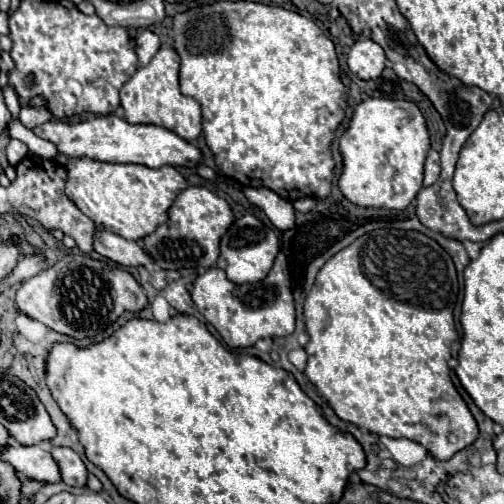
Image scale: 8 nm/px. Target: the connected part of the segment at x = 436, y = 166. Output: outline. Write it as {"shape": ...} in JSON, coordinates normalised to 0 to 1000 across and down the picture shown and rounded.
{"shape":[[[851,298],[847,317],[843,317],[843,369],[855,369],[855,365],[867,357],[871,341],[875,341],[875,325],[871,325],[871,302]]]}

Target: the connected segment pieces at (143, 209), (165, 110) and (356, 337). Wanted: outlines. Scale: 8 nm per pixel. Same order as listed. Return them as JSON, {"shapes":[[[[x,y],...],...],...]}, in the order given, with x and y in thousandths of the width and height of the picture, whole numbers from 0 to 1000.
{"shapes":[[[[141,313],[129,333],[137,345],[129,381],[153,413],[192,444],[268,480],[292,472],[335,437],[339,405],[351,385],[375,369],[343,329],[292,333],[280,325],[216,325],[177,313]]],[[[315,95],[315,103],[292,131],[272,135],[272,143],[240,175],[240,210],[256,246],[323,250],[375,282],[399,266],[395,206],[355,183],[355,107],[347,103],[347,95]]],[[[784,452],[740,456],[740,460],[708,472],[700,484],[692,484],[688,492],[681,492],[657,516],[645,520],[645,528],[629,544],[621,575],[613,579],[613,587],[605,595],[605,635],[609,635],[609,663],[613,663],[613,683],[605,687],[609,702],[613,702],[605,746],[625,762],[629,778],[649,790],[653,806],[665,813],[665,821],[677,833],[696,837],[712,849],[728,849],[732,857],[744,857],[752,865],[812,869],[812,873],[843,885],[859,909],[891,913],[903,897],[938,881],[950,861],[946,837],[935,825],[935,817],[931,817],[927,802],[919,798],[919,790],[911,786],[911,778],[903,774],[903,766],[895,758],[895,734],[887,726],[887,718],[895,710],[891,687],[895,687],[895,679],[903,679],[911,671],[911,663],[903,655],[903,639],[899,639],[899,611],[907,599],[907,579],[911,579],[911,567],[907,567],[907,544],[903,544],[899,516],[859,472],[851,472],[835,460],[784,456]]]]}

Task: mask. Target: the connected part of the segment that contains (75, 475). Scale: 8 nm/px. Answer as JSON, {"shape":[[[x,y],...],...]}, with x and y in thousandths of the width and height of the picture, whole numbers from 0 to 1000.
{"shape":[[[101,885],[97,897],[117,925],[121,952],[133,964],[169,964],[173,929],[169,929],[169,921],[153,897],[145,897],[141,889],[129,889],[129,885]]]}

